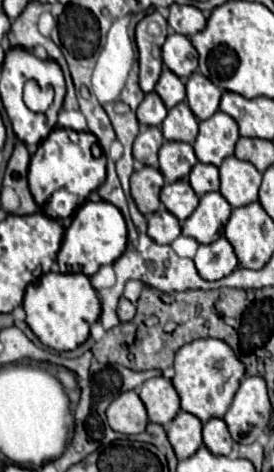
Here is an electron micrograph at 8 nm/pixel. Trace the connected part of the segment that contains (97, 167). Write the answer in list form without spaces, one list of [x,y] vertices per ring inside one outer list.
[[[54,129],[32,155],[28,169],[28,185],[34,201],[40,209],[52,219],[70,217],[82,203],[86,203],[88,195],[96,191],[106,179],[106,157],[102,153],[94,153],[96,137],[88,131],[70,131],[70,129]]]

